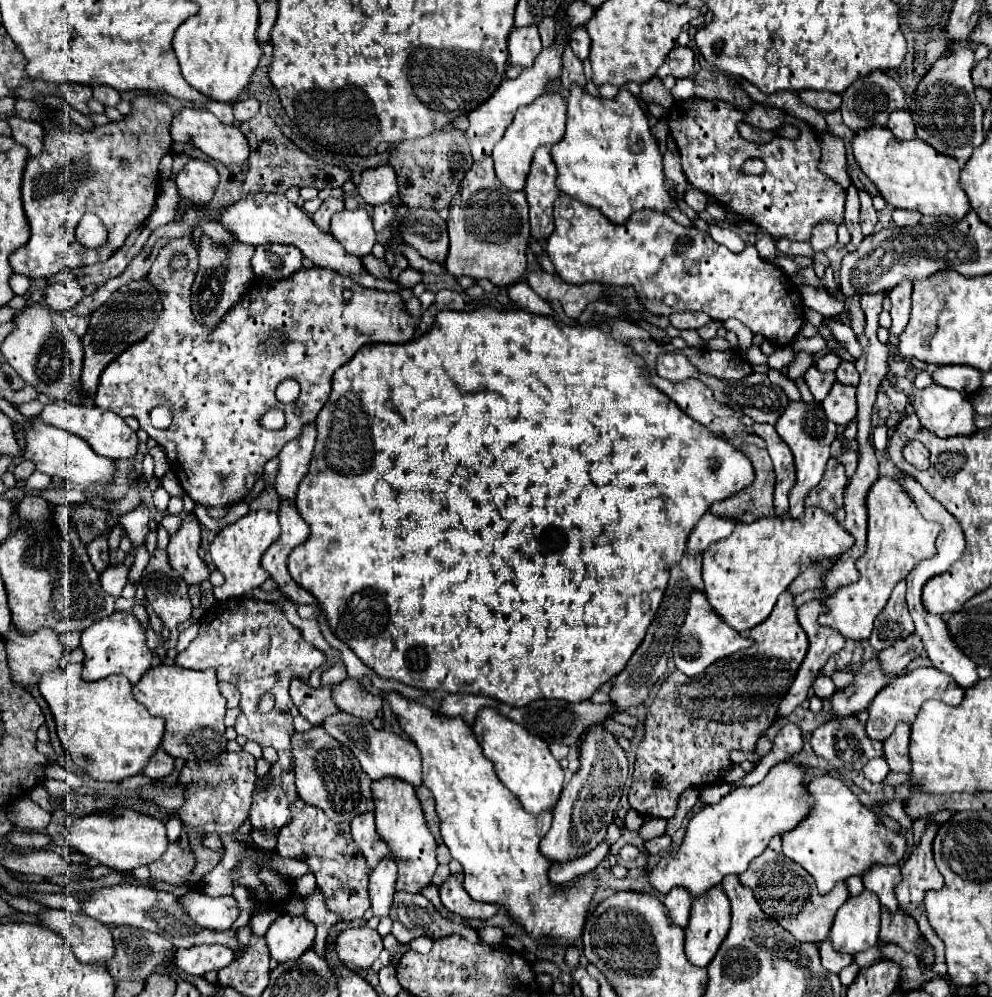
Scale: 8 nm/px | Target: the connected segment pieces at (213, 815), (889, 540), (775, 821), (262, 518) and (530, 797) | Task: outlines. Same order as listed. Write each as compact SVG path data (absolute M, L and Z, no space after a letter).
M244 750L224 752L212 762L186 762L178 776L178 784L184 784L184 788L188 788L188 796L184 796L184 804L180 806L180 812L176 812L182 826L200 828L202 840L214 832L220 838L238 832L238 828L246 822L252 804L252 790L256 784L254 766L254 756Z
M878 476L876 484L868 490L866 496L868 508L868 546L860 560L856 560L856 568L860 572L860 580L848 586L840 586L828 600L826 612L818 618L822 626L830 626L840 630L844 638L864 640L872 632L874 618L884 608L890 598L892 588L898 580L910 574L910 570L924 558L936 554L936 538L940 534L940 524L924 520L916 504L896 478Z
M780 762L756 786L740 786L718 804L708 804L694 812L686 826L686 836L678 848L668 850L650 870L648 882L658 894L668 894L674 886L686 888L692 896L702 896L718 886L728 874L742 874L760 856L774 834L784 834L808 816L812 800L804 790L802 768Z
M258 510L258 512L248 512L244 518L240 518L234 524L224 526L216 538L210 544L210 556L214 566L224 574L224 584L214 588L214 598L216 600L228 600L242 596L244 592L250 592L258 586L262 586L270 576L262 568L260 558L264 550L280 536L280 526L278 526L278 516L276 512L268 510Z
M482 708L474 722L474 734L484 750L484 756L494 764L500 782L522 802L524 810L530 814L540 814L554 810L560 798L564 776L558 760L552 756L548 744L538 736L526 732L520 724L504 718L494 708Z

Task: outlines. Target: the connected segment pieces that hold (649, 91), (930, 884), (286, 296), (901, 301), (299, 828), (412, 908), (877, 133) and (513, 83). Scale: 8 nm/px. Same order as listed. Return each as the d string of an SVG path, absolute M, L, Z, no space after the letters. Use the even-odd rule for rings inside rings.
M654 76L648 84L642 84L640 98L642 98L642 102L646 102L646 104L658 104L658 106L662 106L662 108L666 108L666 110L674 104L672 94L664 88L664 84L662 84L662 80L660 80L658 76Z
M928 822L926 832L922 834L920 842L914 844L910 856L902 862L902 880L898 882L898 886L896 886L894 892L896 892L896 898L898 898L898 902L900 902L900 908L902 908L906 914L910 914L912 918L916 918L920 932L930 940L930 944L932 944L932 946L940 946L940 950L944 950L944 944L938 940L938 936L934 934L934 930L930 928L930 924L928 924L928 920L926 920L924 902L922 902L926 890L940 890L940 888L944 886L944 878L940 876L940 872L938 872L938 868L936 868L936 864L934 864L934 856L932 856L932 840L934 840L936 832L938 832L938 824L936 824L936 822Z
M186 234L184 238L172 240L168 246L164 246L164 248L160 250L156 262L152 264L152 270L150 270L150 274L148 274L148 280L154 284L154 288L158 288L160 292L164 292L164 296L162 296L164 310L162 310L160 318L156 320L154 330L152 330L144 340L140 340L140 342L136 342L134 346L130 346L126 352L122 352L116 360L112 360L112 362L106 366L106 370L104 370L102 376L100 376L100 388L96 390L94 404L100 406L100 408L104 408L104 410L112 410L112 412L118 414L120 418L134 416L134 418L140 422L142 430L146 430L148 436L154 438L154 440L166 450L166 456L168 456L168 460L170 460L170 470L176 474L176 478L180 480L182 488L186 490L186 494L188 494L196 504L202 504L202 506L232 506L232 504L240 502L246 494L250 494L252 486L254 486L254 484L260 480L260 476L262 476L264 464L266 464L270 458L278 456L280 450L284 448L284 444L300 434L300 430L302 430L304 424L308 424L308 422L312 422L312 420L316 418L316 414L320 412L320 408L326 404L326 400L328 400L328 396L330 396L332 374L334 374L342 364L346 364L346 362L348 362L362 346L366 346L366 344L378 344L378 342L382 342L382 344L384 344L384 342L386 342L386 344L400 344L400 342L412 340L412 336L414 336L414 320L412 320L412 318L406 314L406 310L402 308L402 298L400 298L396 292L376 292L376 290L364 288L364 286L356 284L354 280L348 280L348 278L344 278L344 276L340 276L340 274L336 274L336 272L332 272L332 270L312 266L312 268L300 268L300 270L296 270L296 272L294 272L290 278L286 278L286 280L268 280L268 278L264 278L264 280L254 280L252 286L248 288L248 292L240 298L240 302L238 302L238 304L218 322L218 326L210 332L210 330L204 328L202 324L194 322L194 316L186 316L186 314L192 314L192 312L190 312L190 286L192 286L192 282L194 282L196 270L198 270L198 250L190 244L190 234ZM176 256L186 256L186 258L188 258L188 266L182 268L182 270L170 268L170 260L176 258ZM346 288L352 290L350 302L344 302L344 298L342 298L342 292L344 292ZM268 330L284 330L284 336L286 336L286 338L284 338L286 342L282 342L282 348L280 348L278 352L272 352L272 354L266 352L266 344L263 342ZM286 378L294 378L294 380L302 386L298 400L292 402L292 404L282 404L282 402L278 402L276 396L274 396L276 386L278 386L282 380L286 380ZM158 404L168 406L168 408L172 410L172 424L170 424L170 428L166 428L166 430L156 430L156 428L150 424L150 416L148 416L148 414L150 414L150 410L152 410L154 406L158 406ZM270 408L280 408L280 410L284 410L284 414L286 414L286 426L284 426L282 430L264 430L262 426L258 426L258 418L260 418L266 410L270 410ZM296 408L302 410L300 416L294 412Z
M912 282L898 284L896 288L892 288L892 290L888 292L888 298L890 298L890 302L892 302L892 310L890 310L892 328L890 328L890 334L900 336L902 330L906 328L908 318L910 318L910 310L912 310L910 296L912 296Z
M296 800L290 804L292 822L284 826L278 834L278 854L284 858L308 856L302 860L314 872L318 888L322 890L326 904L332 912L336 912L342 920L362 918L364 912L372 906L368 896L370 869L366 859L360 852L356 852L356 842L352 840L348 824L336 824L326 818L324 810L306 804L304 800Z
M396 892L390 908L390 918L392 918L392 936L402 944L418 936L442 938L454 932L458 932L472 944L482 944L482 938L476 930L472 930L466 924L454 924L452 920L440 916L422 894Z
M868 128L854 136L852 150L862 172L876 184L878 192L894 208L918 210L930 216L946 214L954 220L960 220L968 214L970 202L958 182L960 166L956 158L936 152L920 138L902 142L896 140L888 128Z
M558 36L554 40L554 44L550 48L544 48L540 52L540 56L536 58L534 66L528 68L528 70L522 70L522 74L514 80L502 80L500 82L500 88L496 88L496 92L480 106L476 108L474 112L468 114L468 120L470 120L470 126L466 130L466 140L470 144L470 152L472 152L472 158L478 162L482 160L484 156L492 154L492 148L496 146L496 142L504 136L504 130L506 126L512 122L512 116L516 114L518 106L526 106L526 104L532 104L540 94L544 94L544 86L560 76L560 68L562 68L562 52L564 52L564 36Z

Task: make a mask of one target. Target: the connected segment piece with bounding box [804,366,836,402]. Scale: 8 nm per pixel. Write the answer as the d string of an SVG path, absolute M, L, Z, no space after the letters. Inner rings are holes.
M812 366L812 368L806 372L804 380L806 380L812 396L816 398L816 402L822 402L824 396L828 394L828 388L830 388L832 382L836 380L836 376L834 376L834 372L824 374L824 372L820 372L816 366Z

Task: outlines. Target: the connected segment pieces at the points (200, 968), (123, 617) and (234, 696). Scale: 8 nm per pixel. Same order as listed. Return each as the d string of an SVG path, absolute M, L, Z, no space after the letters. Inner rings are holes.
M222 944L176 950L176 966L186 974L196 974L196 976L204 976L210 970L222 970L232 960L234 952Z
M114 612L104 620L92 624L82 632L80 646L84 648L84 680L100 680L110 674L124 674L132 684L136 684L144 672L152 666L152 650L146 646L146 634L140 620L132 612Z
M218 682L220 694L224 694L224 698L228 700L228 708L236 708L238 706L238 690L236 686L228 684L228 682Z

